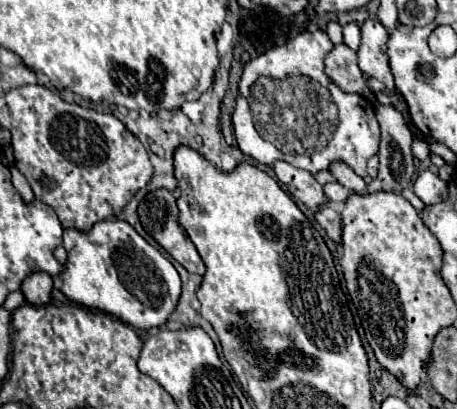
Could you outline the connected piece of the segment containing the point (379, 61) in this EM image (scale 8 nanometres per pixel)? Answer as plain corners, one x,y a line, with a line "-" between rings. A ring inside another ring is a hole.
370,18
362,24
360,30
362,30
362,44
358,48
360,70
364,72
364,76
378,78
380,82
384,82
384,86
388,90
394,90
398,94
390,66
388,66
388,54
386,54
388,32
386,32
386,28
376,18

